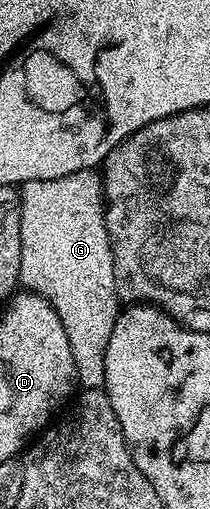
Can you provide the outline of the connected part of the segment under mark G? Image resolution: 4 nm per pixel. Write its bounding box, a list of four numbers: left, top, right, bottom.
[20,170,122,390]

